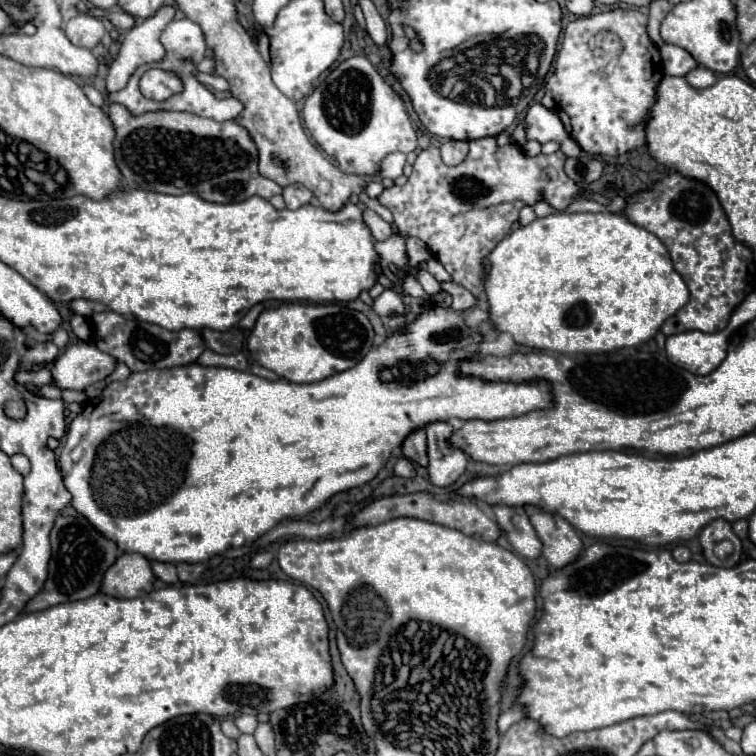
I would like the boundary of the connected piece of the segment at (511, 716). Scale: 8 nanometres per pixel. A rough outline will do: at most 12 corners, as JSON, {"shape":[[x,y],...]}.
{"shape":[[521,707],[505,711],[497,721],[503,735],[513,723],[523,719]]}

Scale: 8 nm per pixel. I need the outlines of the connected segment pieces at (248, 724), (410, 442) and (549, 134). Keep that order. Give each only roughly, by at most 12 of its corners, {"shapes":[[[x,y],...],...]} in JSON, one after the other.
{"shapes":[[[235,717],[241,733],[253,733],[257,729],[257,717]],[[425,431],[411,433],[403,443],[403,455],[427,467]],[[533,103],[525,117],[527,139],[539,143],[567,137],[559,115]]]}

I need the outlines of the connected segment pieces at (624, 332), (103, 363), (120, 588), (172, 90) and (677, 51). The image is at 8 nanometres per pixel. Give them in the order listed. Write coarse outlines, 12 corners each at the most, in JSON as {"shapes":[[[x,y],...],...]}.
{"shapes":[[[623,213],[507,235],[491,319],[541,351],[645,343],[689,301]],[[79,341],[53,361],[57,387],[83,391],[117,359]],[[123,553],[105,573],[101,593],[133,599],[153,591],[151,561]],[[149,69],[139,81],[147,99],[165,101],[181,93],[175,71]],[[663,45],[665,75],[683,77],[697,61],[677,45]]]}

